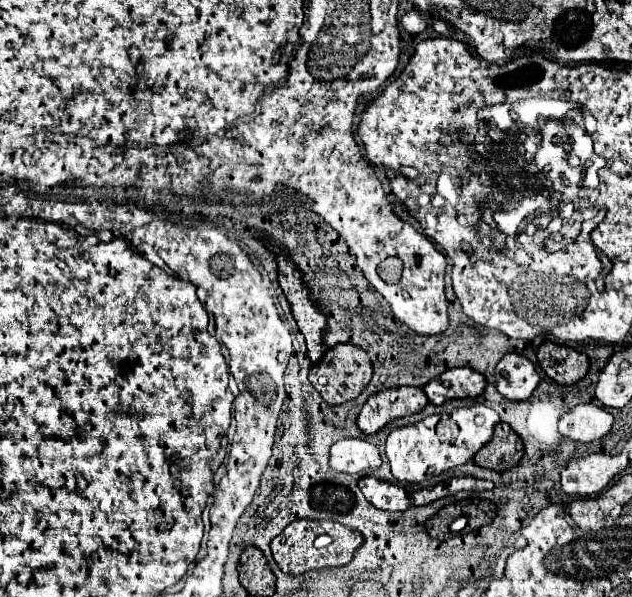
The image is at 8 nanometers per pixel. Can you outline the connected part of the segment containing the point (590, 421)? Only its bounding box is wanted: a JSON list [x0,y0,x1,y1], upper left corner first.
[559,405,613,443]

